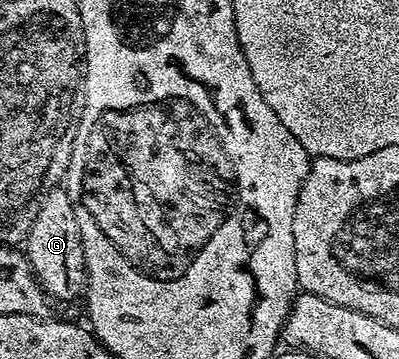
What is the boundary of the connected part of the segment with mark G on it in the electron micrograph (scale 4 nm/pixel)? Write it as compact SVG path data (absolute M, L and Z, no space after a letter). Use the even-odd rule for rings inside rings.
M55 187L38 202L38 214L32 223L32 231L24 242L24 256L30 264L30 272L47 298L70 301L81 294L86 280L86 264L82 254L80 231L72 215L72 203L65 188Z

